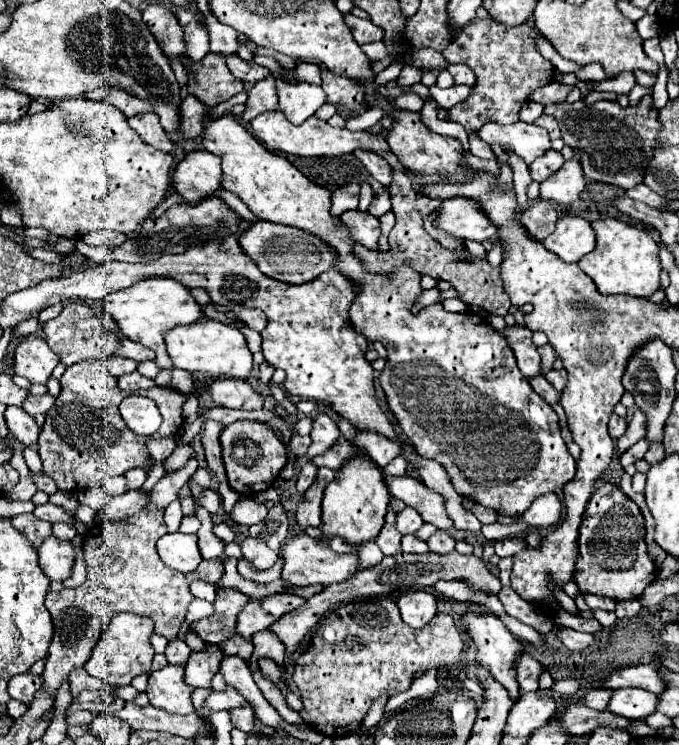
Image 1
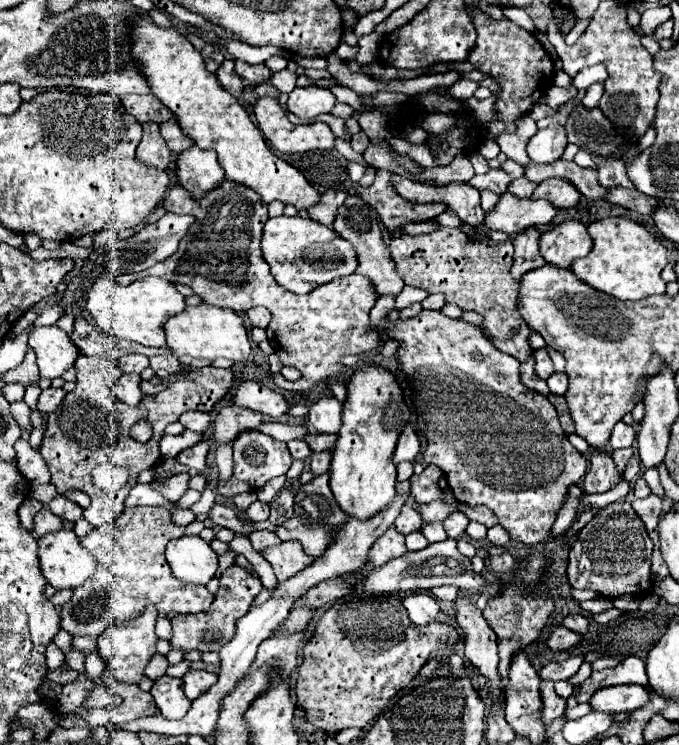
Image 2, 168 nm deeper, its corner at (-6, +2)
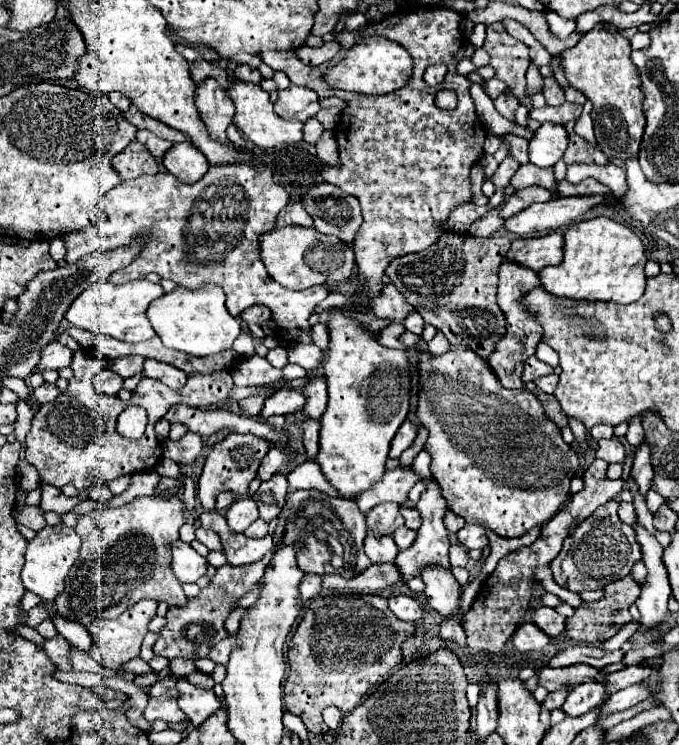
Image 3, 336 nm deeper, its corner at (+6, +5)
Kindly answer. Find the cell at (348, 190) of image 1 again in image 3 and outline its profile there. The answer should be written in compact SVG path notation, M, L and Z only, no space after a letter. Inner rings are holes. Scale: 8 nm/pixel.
M296 201L292 205L286 205L280 213L278 213L278 219L276 219L276 229L284 227L284 225L300 225L300 227L312 227L312 217L304 211L302 203Z

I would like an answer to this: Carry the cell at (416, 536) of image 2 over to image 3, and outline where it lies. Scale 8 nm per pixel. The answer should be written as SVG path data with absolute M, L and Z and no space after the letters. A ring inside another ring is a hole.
M402 525L396 533L394 533L394 541L400 549L408 549L408 545L412 545L412 541L416 539L416 531L408 529L406 525Z

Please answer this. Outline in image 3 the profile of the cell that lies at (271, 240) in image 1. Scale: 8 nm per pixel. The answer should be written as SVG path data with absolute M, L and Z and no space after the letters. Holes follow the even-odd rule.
M282 227L260 237L262 261L274 281L286 289L308 289L314 285L334 285L346 281L354 269L354 251L348 243L332 235L322 235L314 227Z

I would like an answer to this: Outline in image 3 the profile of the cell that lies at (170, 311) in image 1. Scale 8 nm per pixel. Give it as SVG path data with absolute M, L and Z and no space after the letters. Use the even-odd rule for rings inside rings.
M136 279L132 283L122 283L122 285L114 285L110 281L94 283L92 287L88 287L84 293L80 293L74 299L74 303L70 305L70 309L66 313L66 319L68 319L68 323L72 323L74 327L80 327L80 329L110 335L120 341L138 343L138 341L146 341L156 335L150 321L146 319L146 309L154 299L158 299L162 295L164 295L162 287L154 285L146 279Z

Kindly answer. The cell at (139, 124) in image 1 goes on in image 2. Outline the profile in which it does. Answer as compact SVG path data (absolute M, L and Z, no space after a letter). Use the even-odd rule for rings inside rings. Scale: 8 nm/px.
M148 122L148 124L142 124L142 130L144 130L144 136L142 136L142 142L136 150L138 160L144 164L152 164L152 166L166 170L172 162L172 152L164 144L164 138L160 136L160 126Z

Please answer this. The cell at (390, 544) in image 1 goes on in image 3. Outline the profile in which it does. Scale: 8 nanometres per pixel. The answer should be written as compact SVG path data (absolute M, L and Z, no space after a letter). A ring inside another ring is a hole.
M370 535L364 541L364 549L372 563L392 563L396 559L396 553L400 551L392 537L370 537Z

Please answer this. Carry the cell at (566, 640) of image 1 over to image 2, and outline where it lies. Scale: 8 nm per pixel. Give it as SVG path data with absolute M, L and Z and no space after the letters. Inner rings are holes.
M558 626L558 628L550 634L550 638L546 640L546 644L550 646L550 650L570 650L570 648L574 648L576 644L580 644L580 640L582 640L580 634L572 632L570 628Z

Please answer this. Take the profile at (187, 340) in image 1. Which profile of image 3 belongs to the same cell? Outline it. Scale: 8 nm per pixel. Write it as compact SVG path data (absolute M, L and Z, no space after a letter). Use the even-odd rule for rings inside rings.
M182 285L174 291L156 299L146 313L156 335L168 349L184 351L190 355L214 355L232 347L234 339L240 335L240 321L234 319L224 305L224 291L218 285L202 285L200 289L184 289Z

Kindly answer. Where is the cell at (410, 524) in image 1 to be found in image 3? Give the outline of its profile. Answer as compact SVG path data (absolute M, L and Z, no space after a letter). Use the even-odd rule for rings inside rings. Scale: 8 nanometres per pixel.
M380 503L370 509L366 515L366 531L368 535L392 535L400 525L404 523L404 517L400 515L398 503Z

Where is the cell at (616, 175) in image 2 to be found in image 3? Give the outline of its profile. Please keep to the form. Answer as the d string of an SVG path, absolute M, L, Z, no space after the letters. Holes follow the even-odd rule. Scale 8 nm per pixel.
M569 121L565 125L565 129L570 133L570 143L565 151L563 160L565 163L574 163L574 161L584 161L584 163L606 163L606 155L596 147L596 145L590 145L588 141L580 139L576 133L574 133L574 123L576 121Z

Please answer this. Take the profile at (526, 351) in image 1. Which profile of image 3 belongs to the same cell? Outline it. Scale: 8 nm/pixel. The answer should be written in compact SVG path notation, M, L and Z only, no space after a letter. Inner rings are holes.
M446 231L436 245L428 247L422 253L412 253L404 257L392 259L388 265L388 279L396 285L396 289L404 295L404 299L422 315L422 319L444 333L450 345L464 345L472 349L480 357L488 357L494 345L504 337L504 313L496 303L496 287L498 287L498 269L504 261L504 253L508 251L508 237L474 237L464 233Z

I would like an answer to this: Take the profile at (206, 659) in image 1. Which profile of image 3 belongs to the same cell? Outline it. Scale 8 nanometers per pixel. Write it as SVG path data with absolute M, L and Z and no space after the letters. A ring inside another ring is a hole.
M182 679L178 683L178 691L180 691L178 705L188 715L190 723L194 727L200 727L210 715L218 713L218 709L220 709L220 701L216 699L212 689L194 687L192 683L188 683L188 679L186 681Z

